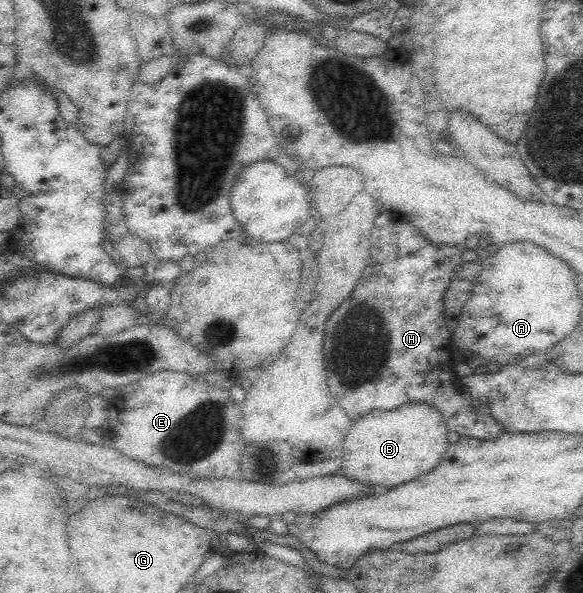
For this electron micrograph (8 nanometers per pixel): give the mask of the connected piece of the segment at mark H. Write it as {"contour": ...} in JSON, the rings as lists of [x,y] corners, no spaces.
{"contour":[[[380,213],[372,228],[371,255],[352,297],[346,299],[326,323],[324,359],[330,393],[351,419],[358,419],[374,409],[392,411],[410,401],[425,401],[444,416],[450,431],[481,440],[498,437],[503,432],[502,426],[490,414],[476,408],[468,391],[458,384],[462,366],[455,359],[453,340],[444,324],[442,300],[456,267],[462,263],[460,247],[434,246],[408,221]]]}

